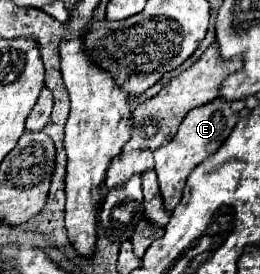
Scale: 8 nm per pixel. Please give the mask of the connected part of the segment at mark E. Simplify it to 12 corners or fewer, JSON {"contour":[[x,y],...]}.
{"contour":[[244,100],[188,112],[154,152],[164,210],[182,200],[188,174],[238,122]]}

